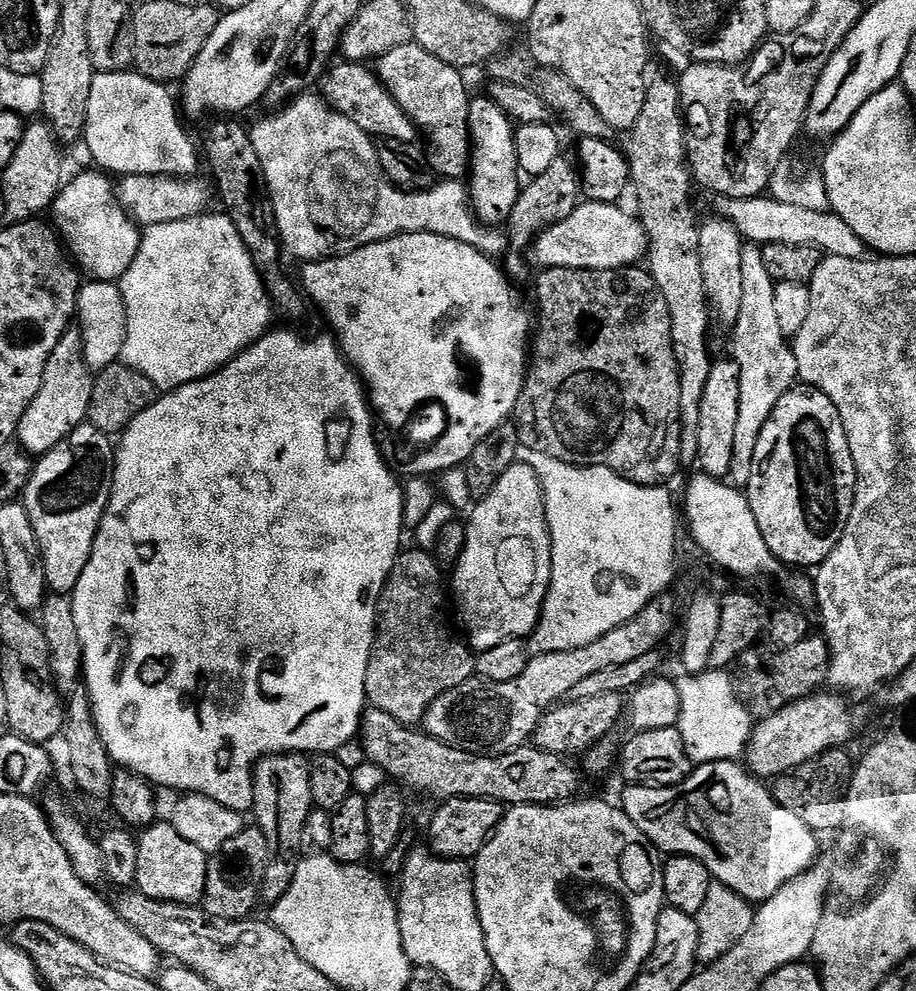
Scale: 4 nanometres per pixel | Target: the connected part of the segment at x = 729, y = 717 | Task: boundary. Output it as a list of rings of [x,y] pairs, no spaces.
[[[708,669],[702,673],[693,673],[691,680],[677,677],[676,683],[681,694],[678,727],[683,734],[687,754],[697,765],[710,761],[737,761],[747,751],[754,716],[738,693],[735,679],[729,675],[731,673],[725,669]]]

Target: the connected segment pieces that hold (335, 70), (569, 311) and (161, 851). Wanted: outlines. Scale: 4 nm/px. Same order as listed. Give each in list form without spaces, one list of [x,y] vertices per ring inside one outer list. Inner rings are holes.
[[[333,63],[322,81],[322,95],[334,111],[362,126],[362,130],[373,138],[398,138],[398,142],[413,142],[417,139],[416,123],[388,93],[386,86],[367,63]]]
[[[629,266],[629,267],[626,267],[626,268],[615,268],[615,269],[614,269],[614,270],[582,270],[582,269],[581,269],[581,268],[546,268],[546,269],[543,269],[543,271],[541,271],[541,272],[540,272],[540,273],[539,273],[539,274],[540,274],[540,275],[541,275],[541,276],[540,276],[540,277],[538,277],[538,278],[537,278],[537,280],[536,280],[536,296],[537,296],[537,298],[538,298],[538,299],[540,299],[540,320],[539,320],[539,316],[538,316],[538,323],[537,323],[537,324],[536,324],[536,325],[535,325],[535,328],[534,328],[534,339],[533,339],[533,340],[532,340],[532,341],[531,341],[531,344],[530,344],[530,363],[529,363],[529,365],[528,365],[528,371],[527,371],[527,373],[526,373],[526,404],[527,404],[527,400],[528,400],[528,404],[529,404],[529,406],[530,406],[530,407],[532,407],[532,420],[533,420],[533,422],[534,422],[534,423],[536,423],[536,436],[537,436],[537,438],[538,438],[538,439],[540,439],[540,444],[539,444],[539,447],[540,447],[540,448],[541,448],[541,449],[543,449],[543,451],[546,451],[546,452],[548,452],[548,453],[549,453],[549,454],[551,454],[551,456],[558,456],[558,457],[563,457],[563,456],[565,456],[565,457],[567,457],[567,459],[568,459],[568,460],[569,460],[569,461],[571,461],[571,463],[574,463],[574,464],[578,464],[578,465],[581,465],[581,466],[595,466],[595,467],[598,467],[598,468],[609,468],[609,470],[610,470],[610,471],[611,471],[611,472],[617,472],[617,473],[618,473],[618,474],[619,474],[619,476],[624,476],[624,477],[625,477],[625,478],[626,478],[626,479],[628,479],[628,480],[633,480],[633,482],[635,482],[635,484],[646,484],[646,485],[649,485],[649,486],[660,486],[660,485],[663,485],[663,484],[664,484],[664,483],[665,483],[665,482],[668,482],[668,481],[664,481],[664,480],[668,480],[668,479],[670,479],[670,478],[671,478],[671,476],[672,476],[672,475],[674,475],[674,474],[675,474],[675,472],[676,472],[676,471],[678,471],[678,470],[680,470],[680,471],[681,471],[681,468],[682,468],[682,465],[681,465],[681,463],[680,463],[680,399],[681,399],[681,398],[682,398],[682,386],[681,386],[681,385],[680,385],[680,367],[679,367],[679,366],[678,366],[678,362],[677,362],[677,361],[676,361],[676,359],[675,359],[675,358],[674,358],[674,346],[673,346],[673,345],[672,345],[672,322],[671,322],[671,316],[670,316],[670,306],[669,306],[669,305],[668,305],[668,303],[667,303],[667,302],[666,302],[666,298],[664,298],[664,297],[663,297],[663,296],[662,296],[662,290],[661,290],[661,289],[660,289],[660,288],[659,288],[659,286],[657,286],[657,285],[656,285],[656,283],[655,283],[655,282],[654,282],[654,278],[653,278],[653,277],[652,277],[652,274],[651,274],[651,271],[648,271],[648,270],[645,270],[645,269],[644,269],[644,268],[643,268],[643,267],[640,267],[640,266]]]
[[[157,822],[138,836],[138,878],[135,887],[144,896],[175,904],[199,901],[206,890],[209,853],[198,850],[194,842],[186,842],[171,822]]]

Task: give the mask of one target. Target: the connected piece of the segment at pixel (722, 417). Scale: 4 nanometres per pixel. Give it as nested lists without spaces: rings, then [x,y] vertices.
[[[731,358],[717,359],[710,370],[710,382],[706,382],[706,394],[702,394],[700,403],[700,421],[698,422],[698,468],[703,475],[712,476],[716,480],[724,480],[730,470],[730,462],[734,462],[734,433],[738,431],[738,406],[740,405],[740,367]]]

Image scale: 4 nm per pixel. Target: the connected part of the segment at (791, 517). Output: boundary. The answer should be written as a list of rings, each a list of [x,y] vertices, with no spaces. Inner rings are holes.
[[[793,386],[774,406],[774,414],[762,426],[758,446],[754,450],[754,462],[757,467],[750,474],[746,495],[754,518],[758,518],[758,530],[766,538],[766,544],[783,565],[797,564],[797,569],[808,570],[825,560],[838,546],[856,497],[856,467],[850,454],[850,442],[842,426],[842,418],[817,388]]]

